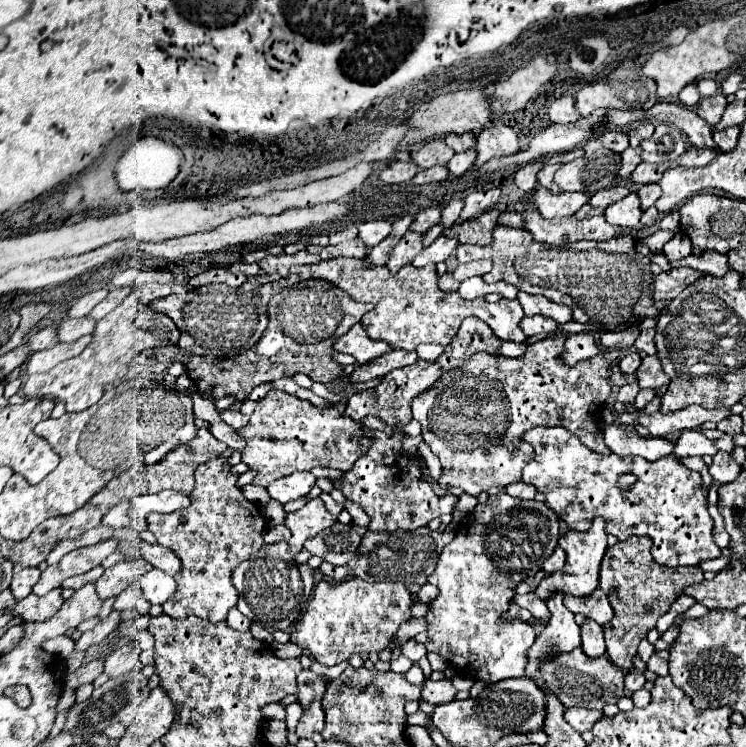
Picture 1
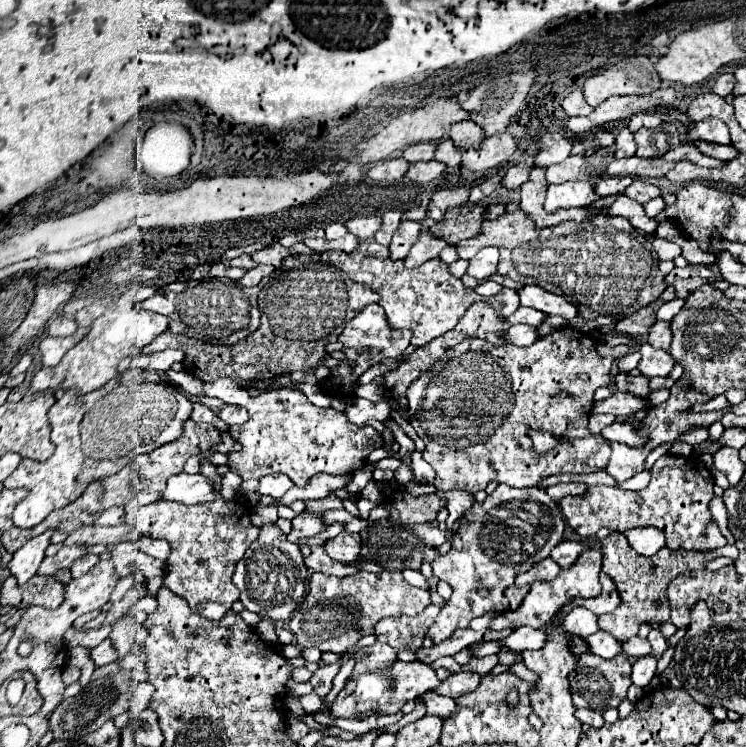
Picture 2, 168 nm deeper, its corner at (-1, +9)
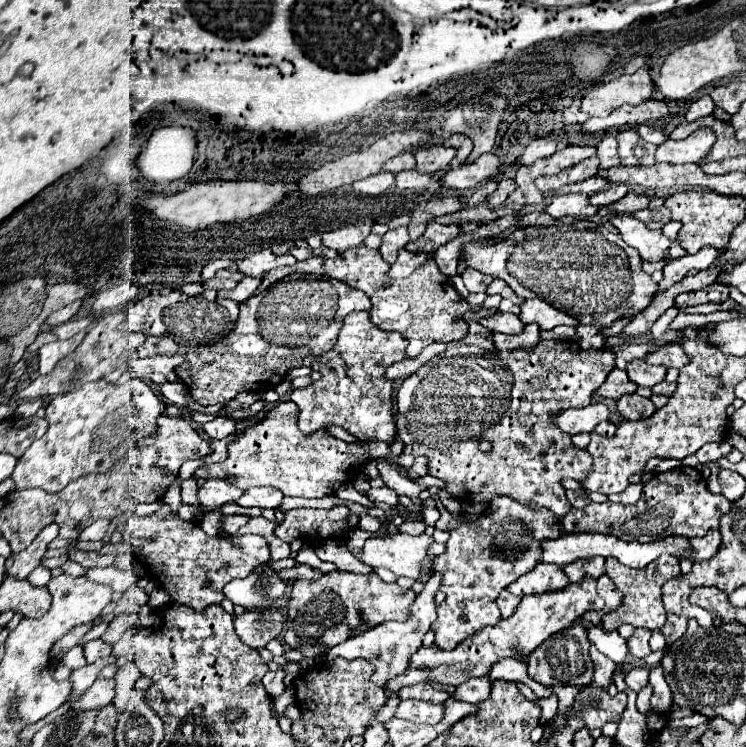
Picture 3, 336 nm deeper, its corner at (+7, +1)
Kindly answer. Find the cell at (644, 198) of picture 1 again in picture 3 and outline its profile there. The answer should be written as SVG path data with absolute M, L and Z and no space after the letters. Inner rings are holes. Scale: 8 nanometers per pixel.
M628 192L622 200L610 204L610 214L634 214L638 210L648 208L648 196L638 196L634 192Z

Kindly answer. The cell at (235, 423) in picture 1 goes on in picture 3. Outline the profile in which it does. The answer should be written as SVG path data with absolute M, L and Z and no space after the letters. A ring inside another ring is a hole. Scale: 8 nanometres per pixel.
M214 418L212 422L206 422L202 426L202 430L208 434L208 438L214 438L214 440L222 440L230 434L236 432L236 424L228 418Z

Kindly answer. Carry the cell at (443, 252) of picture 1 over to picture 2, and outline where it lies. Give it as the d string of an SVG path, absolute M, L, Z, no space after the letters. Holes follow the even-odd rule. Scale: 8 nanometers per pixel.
M420 232L418 242L412 246L406 262L406 268L416 268L420 264L424 264L430 258L436 258L448 244L442 238L430 236L430 232Z

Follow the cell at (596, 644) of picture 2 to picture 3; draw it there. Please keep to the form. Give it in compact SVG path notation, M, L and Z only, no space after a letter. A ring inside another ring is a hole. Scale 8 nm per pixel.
M592 644L592 648L590 648L590 656L592 656L592 662L594 662L594 680L592 680L592 682L594 682L598 688L608 690L608 686L612 684L612 674L614 674L614 670L616 670L616 664L614 664L608 656L600 654L594 644Z

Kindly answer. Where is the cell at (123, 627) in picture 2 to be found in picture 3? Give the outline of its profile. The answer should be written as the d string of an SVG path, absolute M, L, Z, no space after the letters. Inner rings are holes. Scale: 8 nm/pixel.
M128 614L116 616L116 618L108 624L108 630L102 634L102 640L110 642L110 644L116 644L126 630L128 630Z

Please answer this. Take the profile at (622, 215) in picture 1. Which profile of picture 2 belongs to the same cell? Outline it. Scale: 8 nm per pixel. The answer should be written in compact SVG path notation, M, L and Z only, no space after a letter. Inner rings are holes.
M618 194L614 204L608 208L608 214L610 216L622 216L626 218L634 228L642 230L644 234L652 234L656 230L656 220L646 216L644 212L644 206L638 204L636 200L630 200L626 194Z

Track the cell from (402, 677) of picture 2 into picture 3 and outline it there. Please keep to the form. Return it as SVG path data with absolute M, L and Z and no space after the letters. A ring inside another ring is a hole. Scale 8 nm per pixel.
M420 682L420 684L414 684L414 686L402 688L400 690L400 698L402 700L414 698L414 700L430 702L430 704L442 704L442 702L446 702L450 698L450 694L448 692L442 692L442 690L436 690L430 684L426 684L426 682Z

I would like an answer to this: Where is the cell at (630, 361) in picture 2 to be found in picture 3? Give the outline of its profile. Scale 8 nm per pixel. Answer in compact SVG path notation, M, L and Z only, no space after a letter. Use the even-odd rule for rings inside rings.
M614 368L614 370L608 374L606 382L596 390L596 394L602 396L602 398L618 400L620 396L624 396L624 394L634 394L636 390L638 390L638 386L636 386L636 384L630 384L626 372Z

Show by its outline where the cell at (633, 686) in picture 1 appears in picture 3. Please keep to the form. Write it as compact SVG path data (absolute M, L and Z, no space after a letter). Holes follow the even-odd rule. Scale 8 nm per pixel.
M634 668L626 672L626 684L634 690L640 692L642 688L648 686L648 668Z

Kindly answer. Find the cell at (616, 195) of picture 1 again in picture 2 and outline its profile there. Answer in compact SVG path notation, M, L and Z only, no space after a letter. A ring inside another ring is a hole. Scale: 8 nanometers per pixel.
M614 176L614 178L604 178L594 186L594 192L598 196L612 196L612 194L622 194L628 186L632 184L632 176Z

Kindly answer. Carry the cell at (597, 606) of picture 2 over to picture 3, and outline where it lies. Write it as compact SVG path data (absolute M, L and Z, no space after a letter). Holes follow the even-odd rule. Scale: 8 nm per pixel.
M602 576L598 580L598 594L600 598L606 602L606 608L604 612L610 612L610 610L616 610L622 602L622 592L614 586L614 582L608 578L608 576Z

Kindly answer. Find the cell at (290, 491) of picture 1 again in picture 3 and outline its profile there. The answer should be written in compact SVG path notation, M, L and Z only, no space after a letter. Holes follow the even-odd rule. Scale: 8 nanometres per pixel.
M260 486L260 488L250 488L244 492L244 496L236 502L238 506L244 506L244 508L250 508L250 506L256 506L256 508L278 508L280 502L282 502L284 494L270 488L270 486Z

